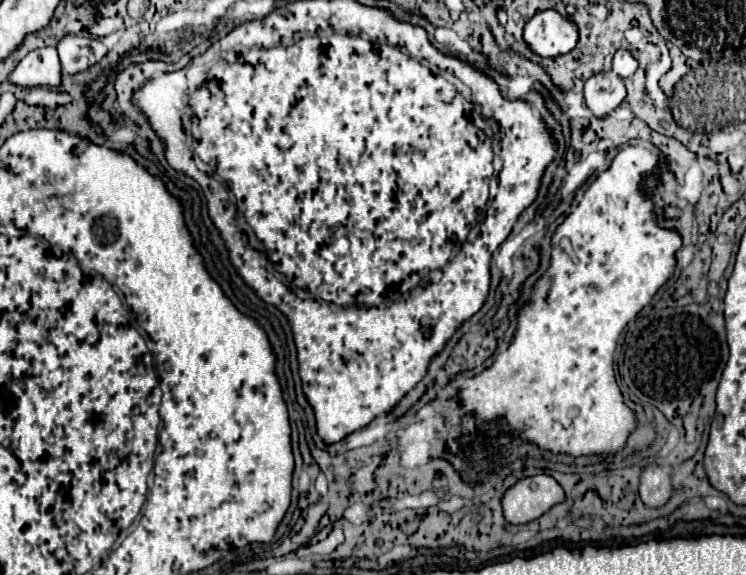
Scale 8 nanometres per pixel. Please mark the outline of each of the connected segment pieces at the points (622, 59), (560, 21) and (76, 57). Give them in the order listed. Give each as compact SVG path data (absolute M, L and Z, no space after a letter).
M624 49L616 51L614 59L612 59L612 71L618 75L618 77L630 77L634 75L634 71L638 69L638 61Z
M550 9L534 15L526 23L522 39L536 55L558 57L576 47L578 31L568 17Z
M68 35L58 43L58 55L62 61L62 69L70 75L90 69L92 65L102 61L106 53L108 53L106 45L94 39L86 39L86 37Z

